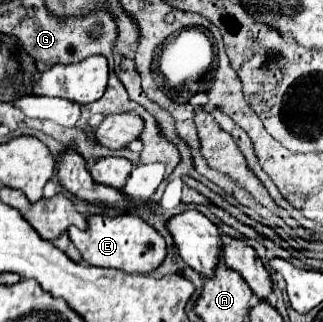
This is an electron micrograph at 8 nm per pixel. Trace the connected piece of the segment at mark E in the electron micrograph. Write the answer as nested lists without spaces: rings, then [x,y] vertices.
[[[92,215],[88,217],[88,229],[80,231],[76,227],[68,229],[68,235],[76,249],[82,253],[84,263],[94,267],[110,267],[124,273],[136,273],[146,275],[162,265],[166,257],[166,243],[164,237],[150,227],[146,221],[142,221],[138,215]]]

